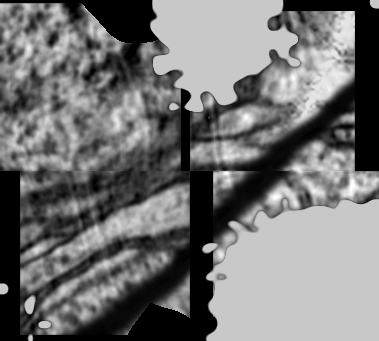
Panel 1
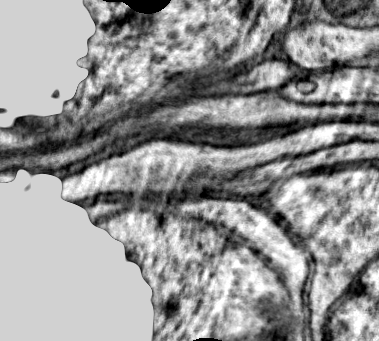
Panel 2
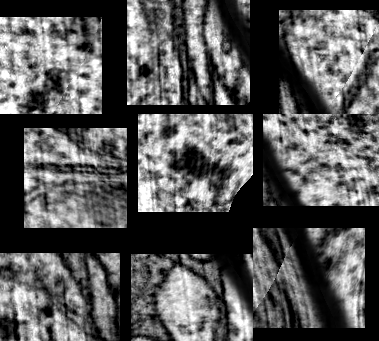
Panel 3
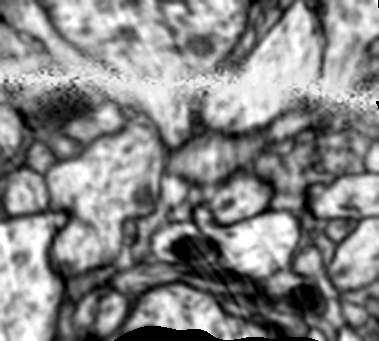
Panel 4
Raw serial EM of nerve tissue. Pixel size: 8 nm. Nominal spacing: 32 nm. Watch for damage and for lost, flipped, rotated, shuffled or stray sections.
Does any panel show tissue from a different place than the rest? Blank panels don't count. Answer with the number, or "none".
4

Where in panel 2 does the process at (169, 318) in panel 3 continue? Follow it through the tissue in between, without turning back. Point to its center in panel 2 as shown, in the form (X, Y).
(314, 48)

